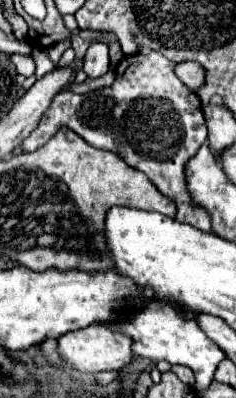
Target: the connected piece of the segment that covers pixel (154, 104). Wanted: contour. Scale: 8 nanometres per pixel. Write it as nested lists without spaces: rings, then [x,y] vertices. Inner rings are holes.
[[[155,50],[137,56],[133,54],[125,56],[117,64],[117,78],[113,86],[85,96],[71,90],[59,92],[39,126],[27,140],[23,140],[23,152],[37,150],[59,128],[69,128],[89,144],[111,150],[119,154],[131,168],[145,172],[155,188],[175,202],[175,220],[191,224],[201,232],[209,232],[209,214],[203,208],[193,208],[185,184],[185,160],[195,156],[197,150],[207,142],[207,126],[199,96],[177,78],[175,66],[175,62]]]

